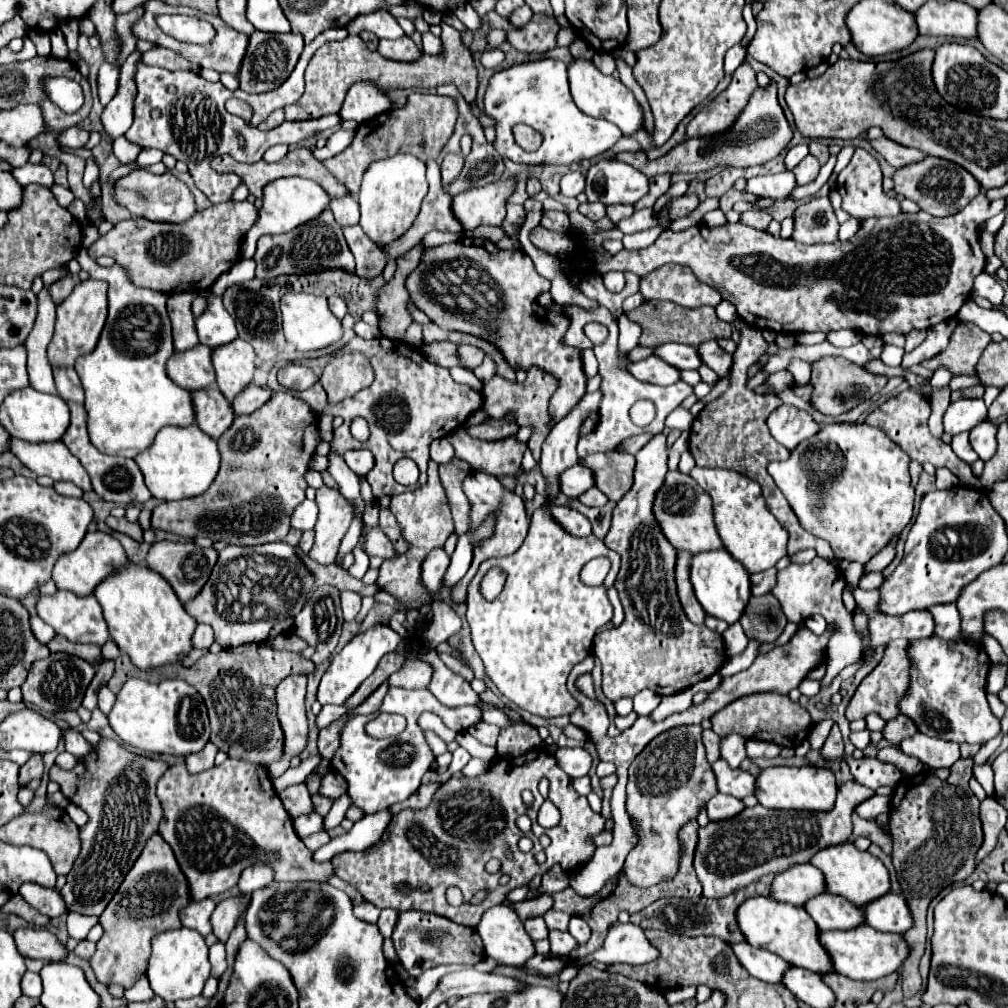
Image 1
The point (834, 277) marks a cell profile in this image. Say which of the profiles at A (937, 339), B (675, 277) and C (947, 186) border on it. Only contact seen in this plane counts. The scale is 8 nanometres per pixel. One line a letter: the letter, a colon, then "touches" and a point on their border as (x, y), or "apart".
A: touches (941, 322)
B: touches (692, 275)
C: touches (952, 214)

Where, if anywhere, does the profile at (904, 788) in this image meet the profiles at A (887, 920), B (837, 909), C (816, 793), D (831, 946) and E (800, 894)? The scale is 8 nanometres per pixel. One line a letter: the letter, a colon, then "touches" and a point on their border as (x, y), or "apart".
A: touches (909, 912)
B: apart
C: apart
D: touches (908, 952)
E: apart

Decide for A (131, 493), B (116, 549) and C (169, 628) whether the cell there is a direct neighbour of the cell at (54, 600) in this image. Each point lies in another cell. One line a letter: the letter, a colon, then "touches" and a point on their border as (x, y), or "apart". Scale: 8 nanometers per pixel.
A: apart
B: touches (74, 592)
C: touches (102, 615)

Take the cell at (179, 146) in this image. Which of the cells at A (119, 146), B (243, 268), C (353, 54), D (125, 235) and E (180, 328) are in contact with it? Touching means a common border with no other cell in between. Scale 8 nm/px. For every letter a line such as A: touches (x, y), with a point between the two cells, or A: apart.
A: touches (132, 142)
B: apart
C: touches (308, 64)
D: touches (221, 202)
E: apart

